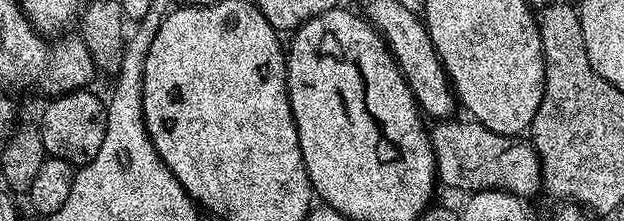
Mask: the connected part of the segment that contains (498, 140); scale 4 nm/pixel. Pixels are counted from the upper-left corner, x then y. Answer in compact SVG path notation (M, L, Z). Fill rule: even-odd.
M452 117L430 128L431 148L435 154L435 174L438 182L459 191L507 191L511 195L528 197L540 194L539 154L526 138L502 135L485 129L474 121L458 123Z

